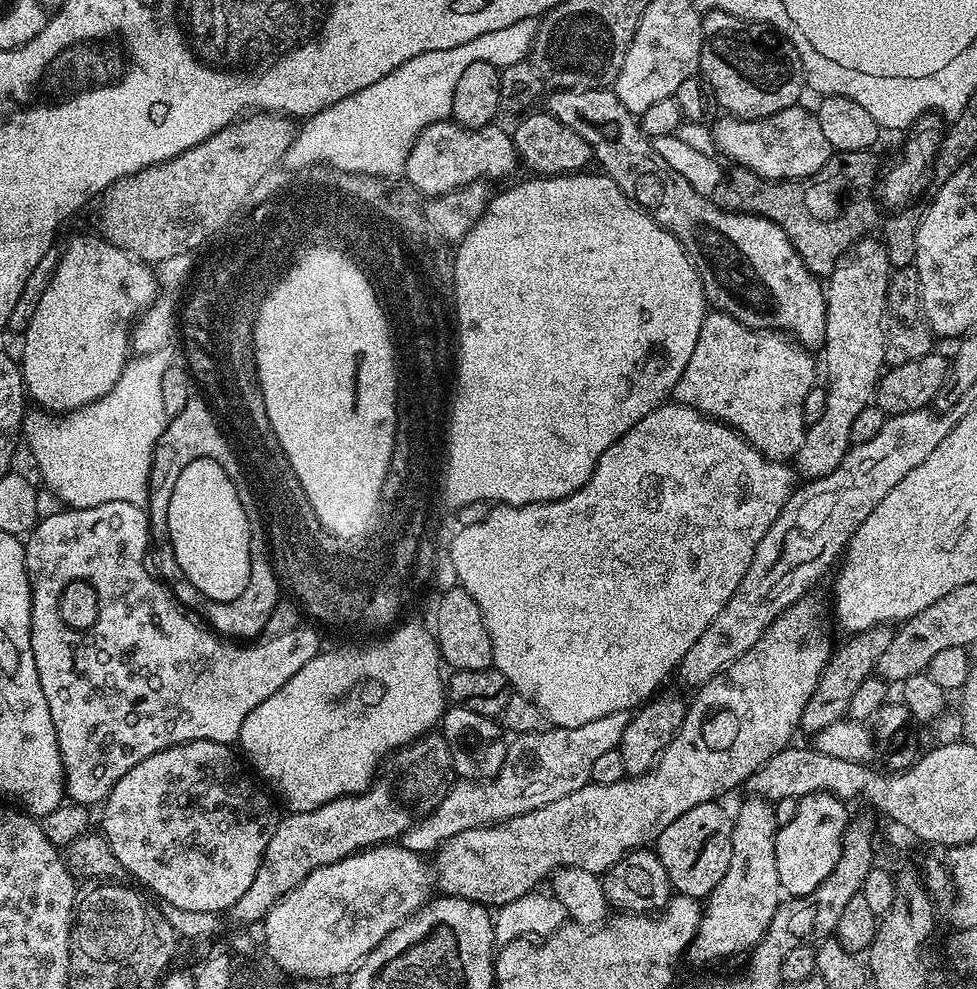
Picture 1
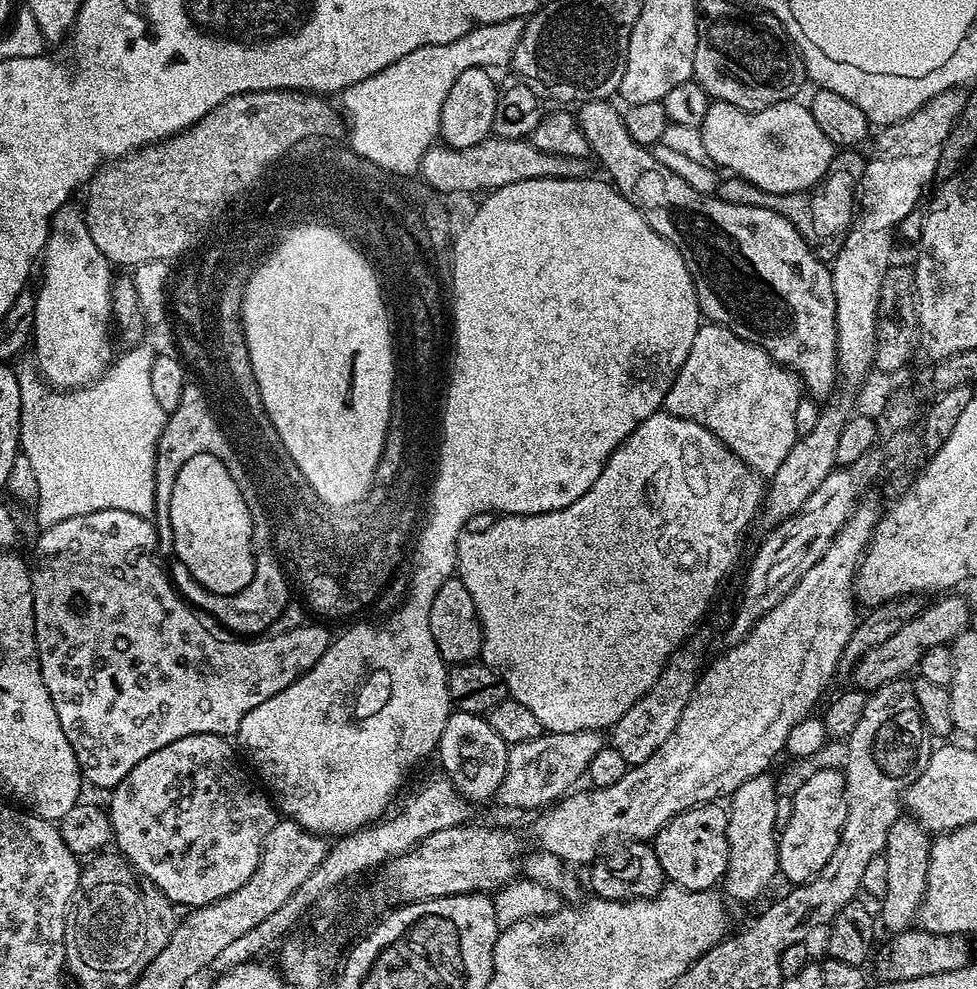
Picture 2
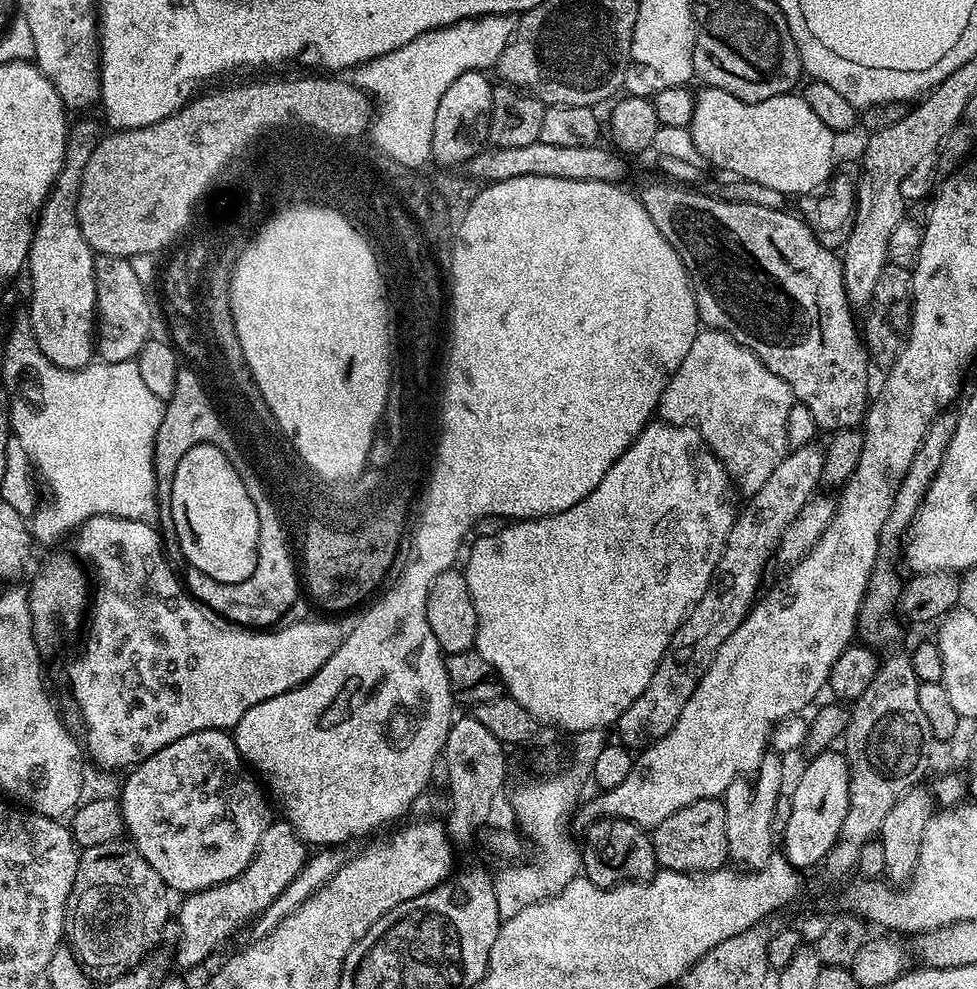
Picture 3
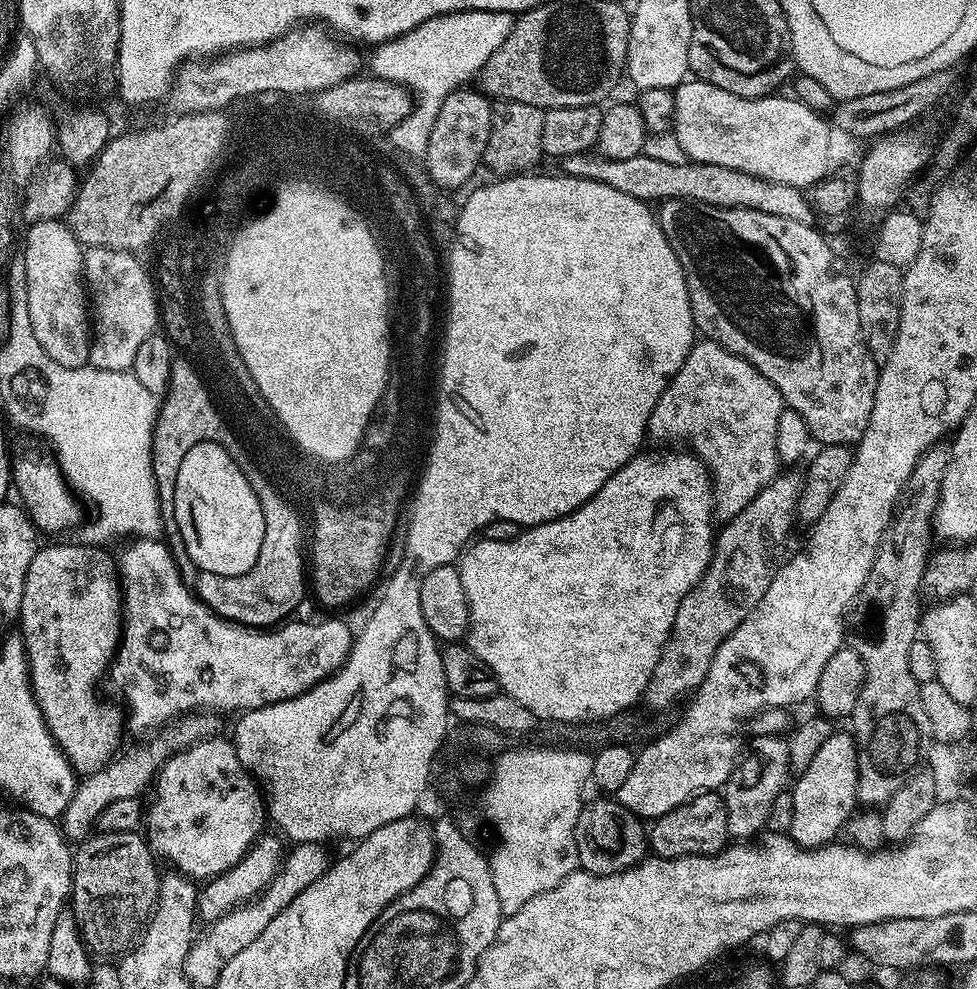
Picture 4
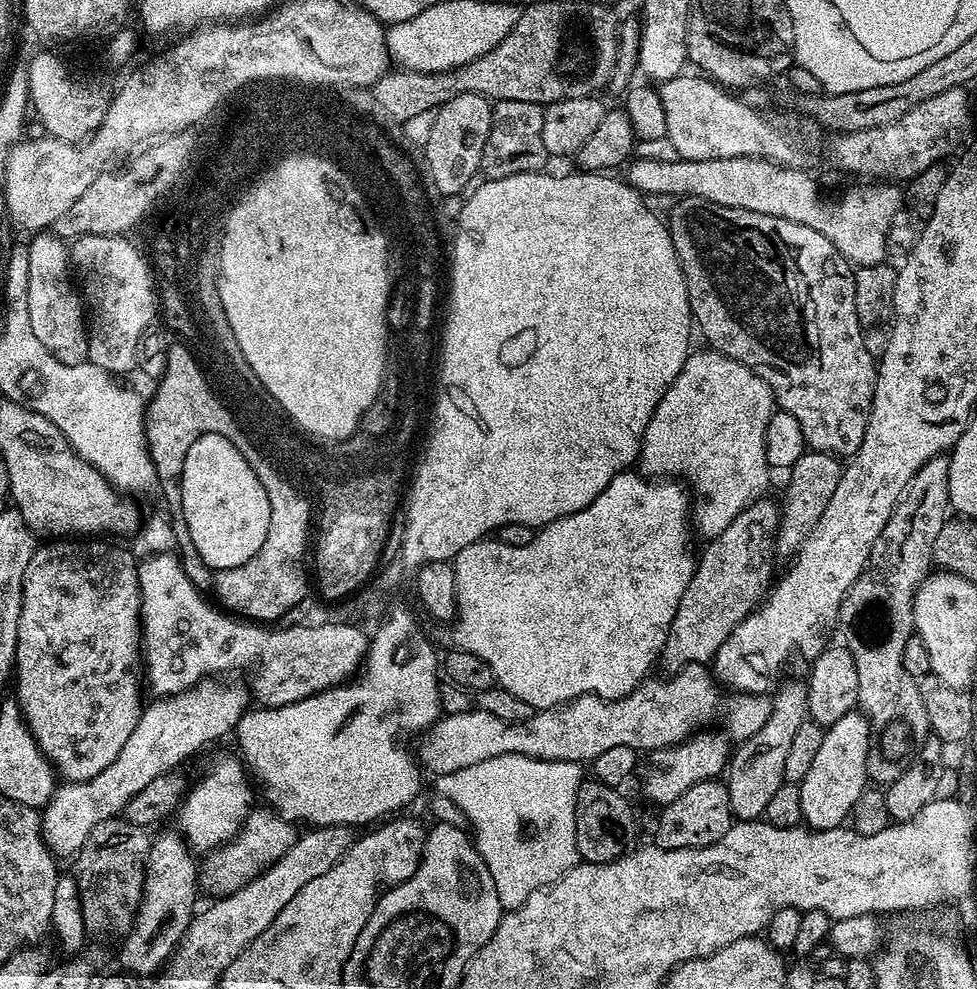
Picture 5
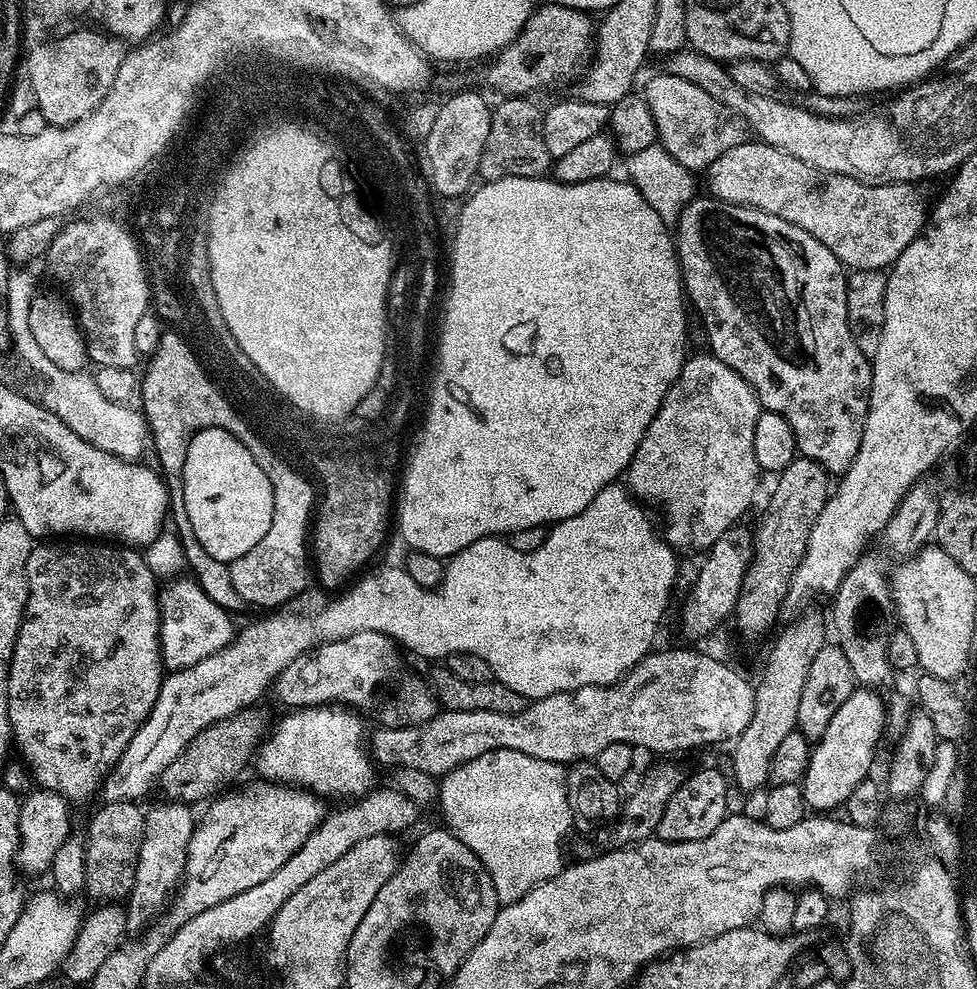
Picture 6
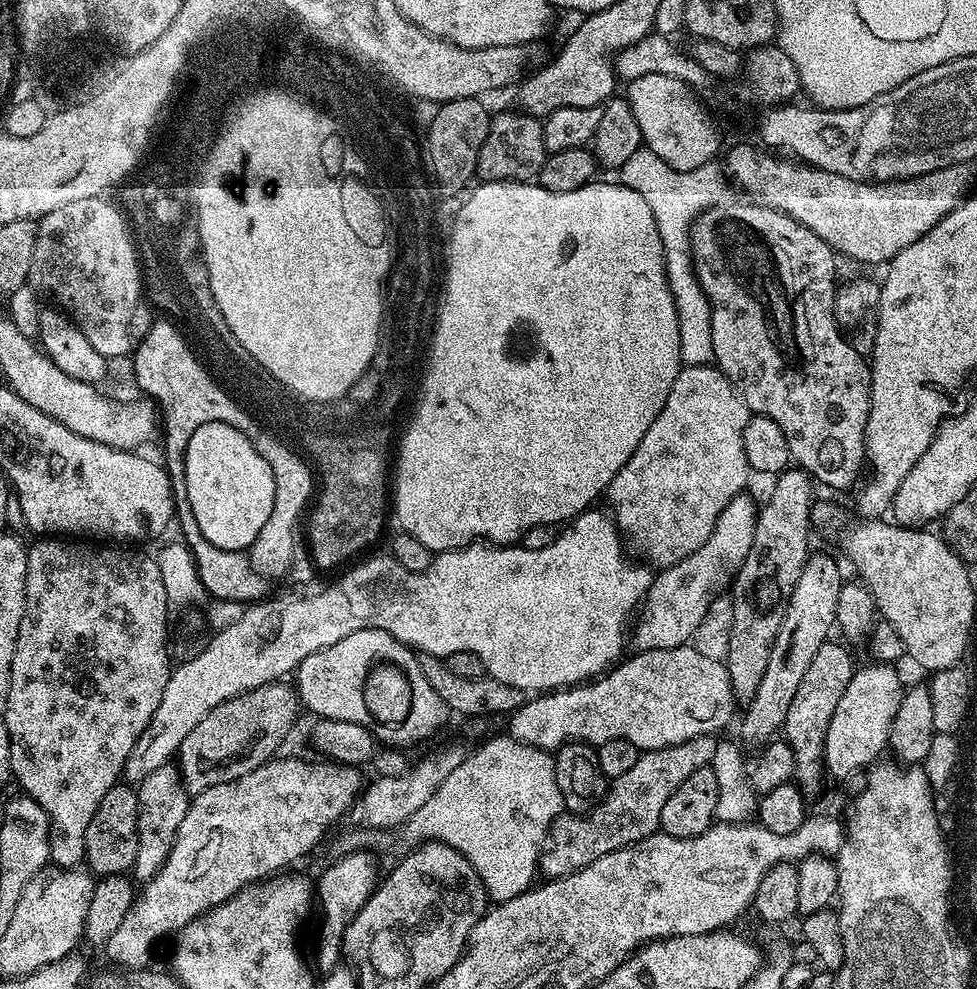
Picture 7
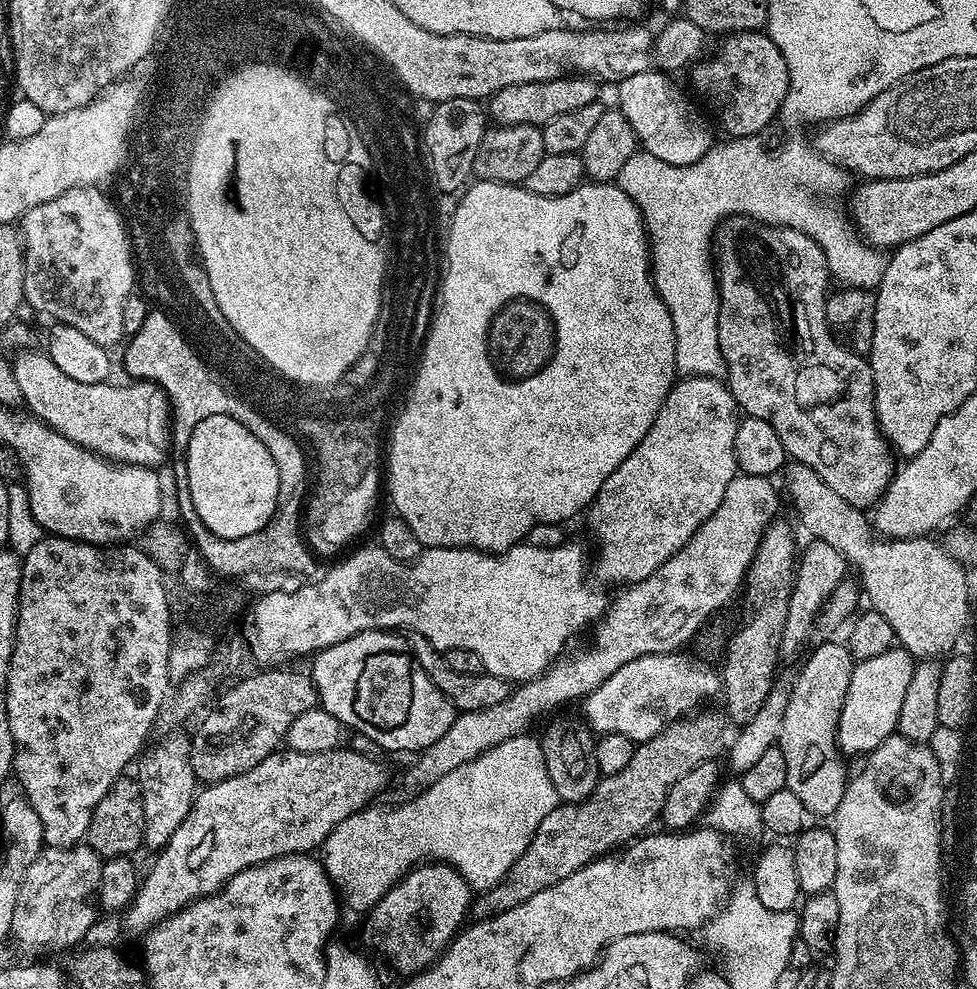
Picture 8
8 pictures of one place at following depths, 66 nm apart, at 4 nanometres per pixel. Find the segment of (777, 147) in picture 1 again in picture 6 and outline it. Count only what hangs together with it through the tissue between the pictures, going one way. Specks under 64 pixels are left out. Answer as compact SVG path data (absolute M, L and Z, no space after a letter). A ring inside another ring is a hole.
M667 74L652 76L642 95L650 106L650 114L654 114L657 141L684 168L706 170L718 154L726 154L730 146L738 146L745 139L745 125L733 112L722 106L722 102L714 102L694 82L686 82L686 78Z

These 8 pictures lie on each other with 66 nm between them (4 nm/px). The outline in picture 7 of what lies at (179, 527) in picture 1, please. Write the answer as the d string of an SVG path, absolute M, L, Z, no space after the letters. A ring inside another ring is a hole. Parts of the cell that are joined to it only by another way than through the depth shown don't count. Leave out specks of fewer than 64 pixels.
M206 422L206 427L196 432L196 440L192 440L196 452L188 452L195 521L202 530L202 538L214 542L218 550L251 549L261 526L270 517L270 510L274 510L274 474L268 465L269 457L263 456L253 442L251 435L236 436L232 428L224 428L224 422Z

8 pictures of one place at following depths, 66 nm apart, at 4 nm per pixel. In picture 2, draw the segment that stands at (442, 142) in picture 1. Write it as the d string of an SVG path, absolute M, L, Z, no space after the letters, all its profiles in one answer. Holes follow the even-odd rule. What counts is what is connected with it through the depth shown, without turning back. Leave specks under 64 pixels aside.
M493 134L482 142L478 142L478 146L466 146L465 148L433 146L428 148L420 163L418 176L436 194L460 192L487 194L494 188L510 186L514 182L578 180L589 175L588 162L583 156L566 158L562 154L546 154L546 150L538 150L528 138L515 140Z

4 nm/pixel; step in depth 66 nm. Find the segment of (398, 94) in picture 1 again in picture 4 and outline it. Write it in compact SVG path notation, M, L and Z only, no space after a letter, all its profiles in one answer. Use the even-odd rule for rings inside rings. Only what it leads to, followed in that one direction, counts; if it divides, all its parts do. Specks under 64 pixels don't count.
M498 10L451 12L430 18L398 38L375 45L370 70L384 80L401 84L414 97L412 113L394 130L396 143L407 149L406 157L423 157L442 102L451 92L467 85L471 76L479 77L482 66L490 62L490 54L506 42L513 19L513 13Z

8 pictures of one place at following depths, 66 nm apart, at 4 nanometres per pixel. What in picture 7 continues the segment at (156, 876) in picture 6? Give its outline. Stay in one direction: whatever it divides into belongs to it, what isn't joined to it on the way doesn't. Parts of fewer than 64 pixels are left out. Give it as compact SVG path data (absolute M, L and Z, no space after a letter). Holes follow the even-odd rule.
M172 762L158 766L154 774L139 781L138 795L140 798L138 854L134 876L137 876L135 876L137 881L140 879L140 882L147 882L154 878L154 874L158 874L158 870L170 854L174 840L178 838L178 826L182 826L182 818L186 818L190 796L185 789L183 778L180 777L179 767Z

